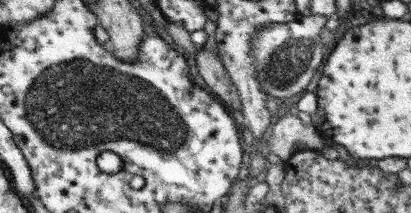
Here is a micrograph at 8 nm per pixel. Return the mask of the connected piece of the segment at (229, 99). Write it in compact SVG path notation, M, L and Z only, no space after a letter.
M199 47L195 53L195 64L198 74L205 85L217 95L218 101L223 103L230 111L240 111L240 101L236 87L231 83L230 77L222 67L220 59L213 52Z

